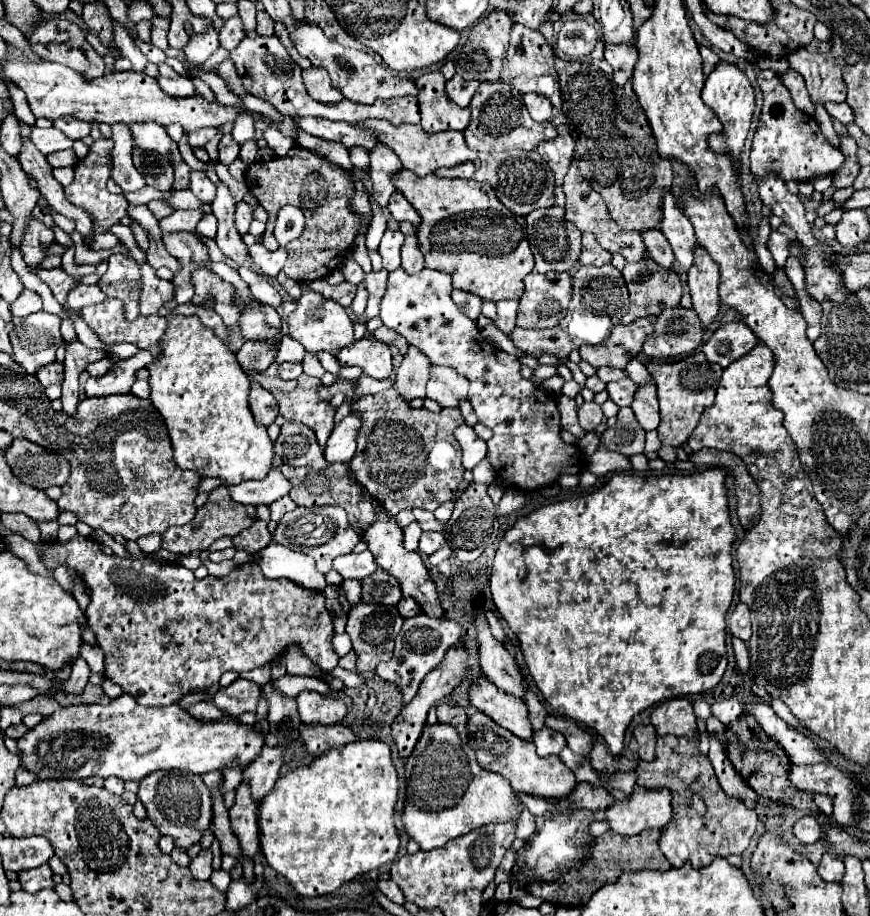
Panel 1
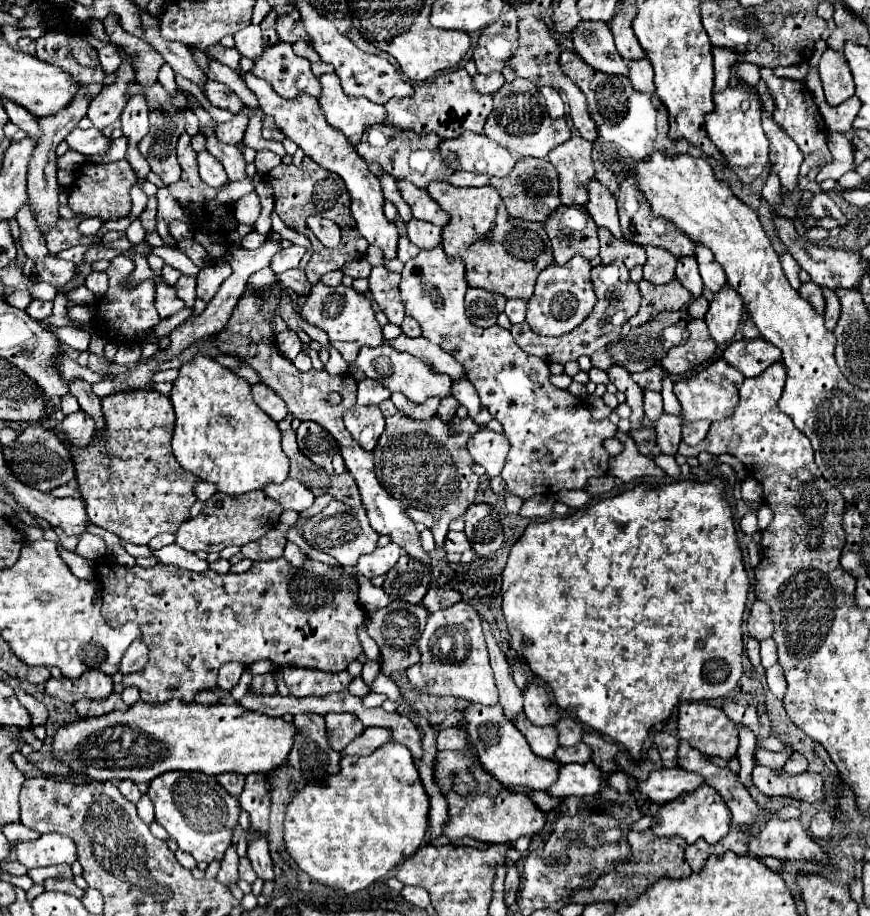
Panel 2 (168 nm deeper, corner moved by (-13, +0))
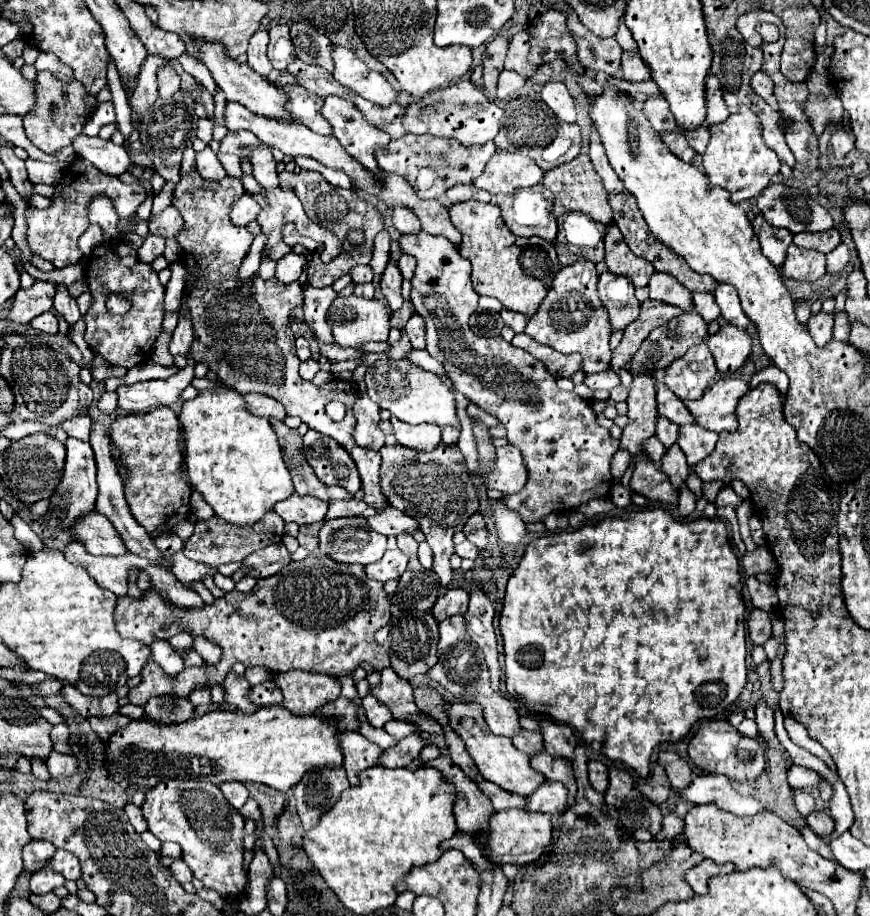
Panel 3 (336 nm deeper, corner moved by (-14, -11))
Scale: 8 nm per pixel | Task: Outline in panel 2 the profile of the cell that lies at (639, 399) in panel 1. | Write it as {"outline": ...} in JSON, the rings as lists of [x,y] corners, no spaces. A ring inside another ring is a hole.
{"outline":[[[664,413],[654,429],[656,429],[656,445],[660,447],[660,453],[676,455],[680,445],[680,431],[682,431],[680,419],[676,415]]]}

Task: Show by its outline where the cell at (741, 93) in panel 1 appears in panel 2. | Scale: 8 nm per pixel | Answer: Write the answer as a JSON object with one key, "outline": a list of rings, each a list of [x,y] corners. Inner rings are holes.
{"outline":[[[726,87],[714,95],[714,111],[706,115],[706,133],[742,183],[752,183],[768,165],[770,145],[760,123],[760,101],[748,89]]]}

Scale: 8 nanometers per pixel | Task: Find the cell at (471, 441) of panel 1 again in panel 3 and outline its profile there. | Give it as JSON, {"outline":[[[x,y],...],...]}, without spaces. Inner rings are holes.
{"outline":[[[507,444],[495,450],[495,464],[489,474],[483,474],[485,486],[489,490],[499,490],[499,492],[519,492],[525,486],[527,480],[527,470],[523,466],[521,452]]]}

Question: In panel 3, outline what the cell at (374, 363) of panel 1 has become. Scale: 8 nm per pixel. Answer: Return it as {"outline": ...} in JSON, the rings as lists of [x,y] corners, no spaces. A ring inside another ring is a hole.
{"outline":[[[389,358],[377,360],[367,368],[365,384],[367,384],[369,398],[377,402],[381,408],[389,410],[401,422],[407,424],[431,422],[439,426],[453,424],[459,428],[459,420],[455,416],[453,392],[445,386],[445,382],[437,374],[427,372],[409,360],[389,360]]]}

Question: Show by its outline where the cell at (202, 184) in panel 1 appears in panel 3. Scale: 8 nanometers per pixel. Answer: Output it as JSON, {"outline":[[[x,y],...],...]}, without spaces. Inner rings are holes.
{"outline":[[[205,148],[203,152],[197,154],[197,172],[201,174],[203,180],[211,180],[211,182],[223,180],[227,176],[223,164],[219,162],[219,158],[211,148]]]}

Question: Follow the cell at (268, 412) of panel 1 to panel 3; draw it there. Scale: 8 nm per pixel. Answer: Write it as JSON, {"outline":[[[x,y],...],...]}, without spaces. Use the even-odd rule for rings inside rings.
{"outline":[[[245,394],[243,396],[245,402],[247,402],[247,408],[255,414],[255,416],[263,416],[267,420],[285,420],[285,408],[275,400],[275,398],[269,398],[269,396],[263,396],[263,394]]]}

